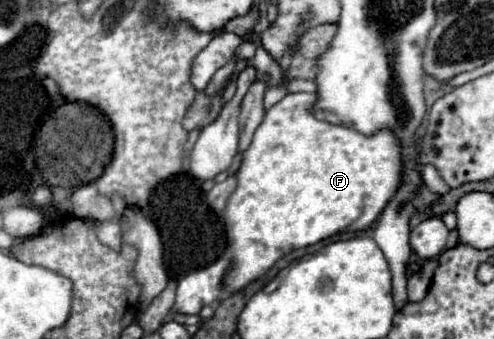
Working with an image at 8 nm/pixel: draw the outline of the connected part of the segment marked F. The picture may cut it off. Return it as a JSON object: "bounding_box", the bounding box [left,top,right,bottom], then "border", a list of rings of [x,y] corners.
{"bounding_box":[225,93,403,291],"border":[[[287,93],[267,111],[249,149],[243,153],[237,171],[237,189],[225,209],[225,231],[233,251],[233,267],[225,277],[227,291],[237,291],[259,279],[271,265],[295,249],[315,245],[337,233],[367,229],[399,189],[399,179],[403,179],[403,149],[399,137],[391,129],[367,137],[345,125],[317,119],[313,115],[315,103],[315,93]]]}

